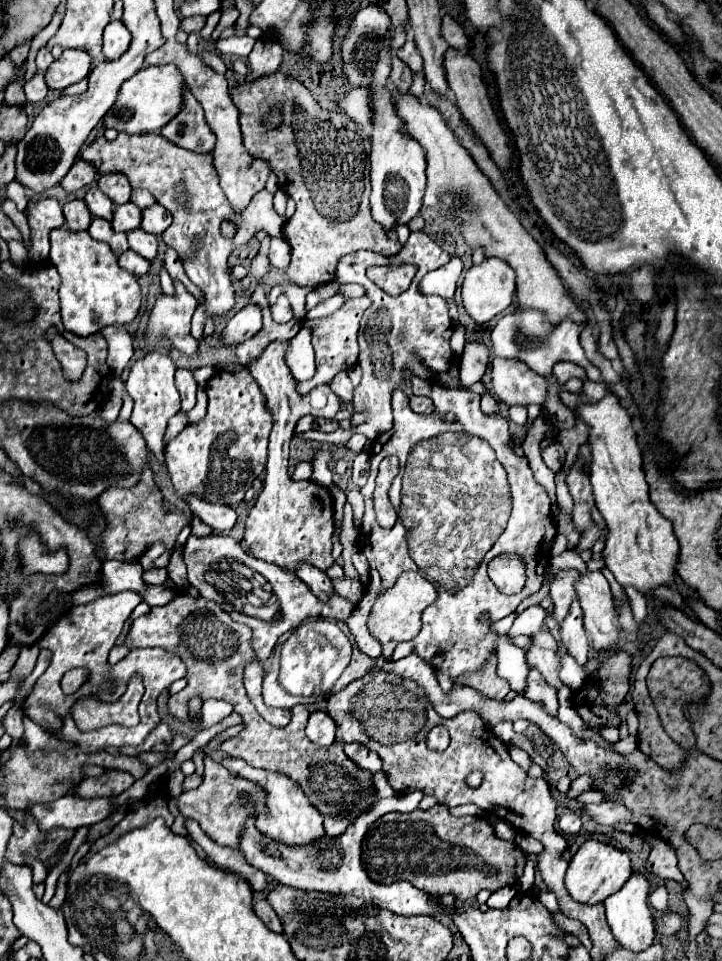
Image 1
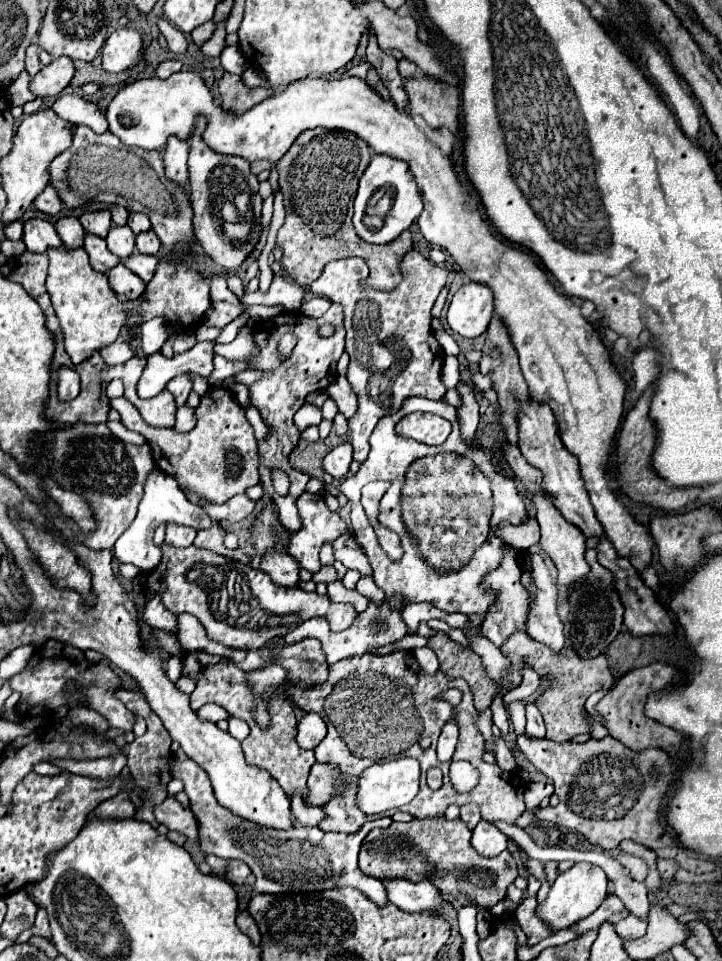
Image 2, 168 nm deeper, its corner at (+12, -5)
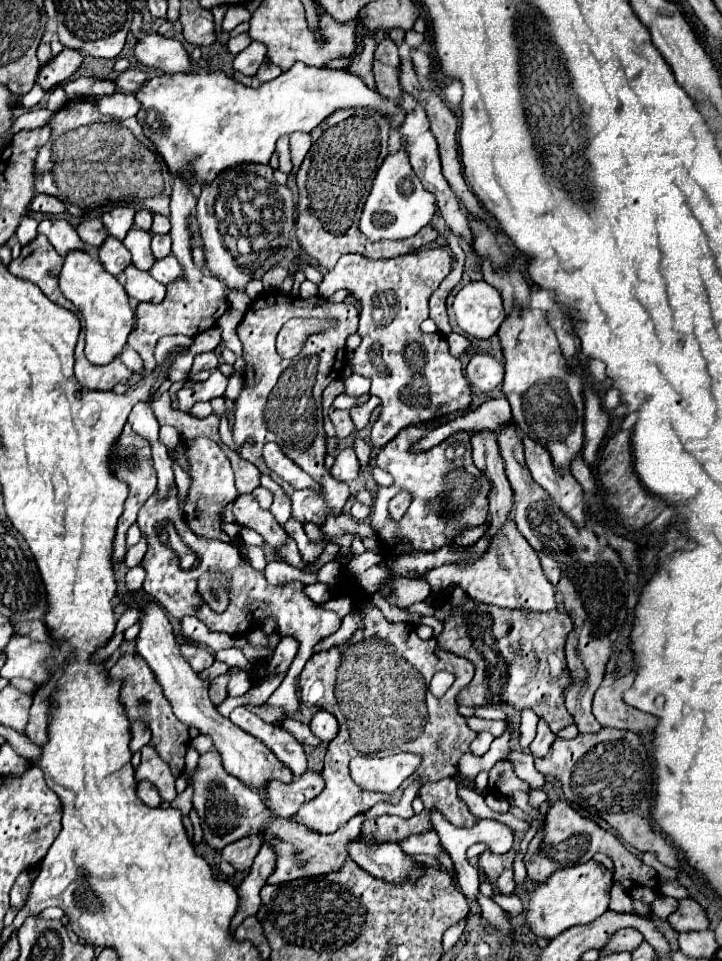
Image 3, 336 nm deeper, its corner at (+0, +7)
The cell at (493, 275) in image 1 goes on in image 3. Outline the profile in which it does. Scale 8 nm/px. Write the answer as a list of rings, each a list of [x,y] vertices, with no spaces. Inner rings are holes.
[[[484,280],[466,284],[456,294],[452,306],[458,326],[478,340],[494,336],[506,318],[500,292]]]

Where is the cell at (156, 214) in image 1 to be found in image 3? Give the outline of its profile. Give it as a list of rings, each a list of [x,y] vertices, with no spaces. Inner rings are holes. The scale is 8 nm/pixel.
[[[158,234],[152,236],[152,254],[156,260],[166,258],[170,254],[170,236],[168,234],[166,236],[158,236]]]

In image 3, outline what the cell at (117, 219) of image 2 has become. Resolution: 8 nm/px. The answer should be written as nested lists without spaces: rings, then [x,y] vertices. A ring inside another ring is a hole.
[[[138,210],[136,212],[136,222],[134,222],[136,228],[144,230],[144,232],[150,232],[150,226],[152,226],[152,212],[148,210]]]

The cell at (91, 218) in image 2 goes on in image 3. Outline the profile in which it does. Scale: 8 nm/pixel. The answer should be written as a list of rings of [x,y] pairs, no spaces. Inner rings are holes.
[[[122,206],[122,208],[114,208],[112,212],[106,212],[102,216],[102,222],[104,222],[110,236],[114,236],[118,240],[124,240],[124,236],[128,234],[128,230],[134,224],[134,214],[136,214],[134,208]]]

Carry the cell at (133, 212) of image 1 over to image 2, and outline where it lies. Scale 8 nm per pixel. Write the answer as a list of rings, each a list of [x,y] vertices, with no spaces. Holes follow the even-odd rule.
[[[114,224],[106,236],[106,242],[108,242],[108,250],[114,252],[120,260],[128,258],[136,250],[134,232],[128,228],[128,224],[124,224],[124,226]]]

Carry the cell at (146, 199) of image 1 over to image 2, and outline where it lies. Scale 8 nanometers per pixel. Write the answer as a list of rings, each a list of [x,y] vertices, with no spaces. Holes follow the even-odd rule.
[[[130,212],[128,226],[134,230],[134,234],[138,234],[138,232],[144,232],[150,228],[150,220],[144,212]]]

